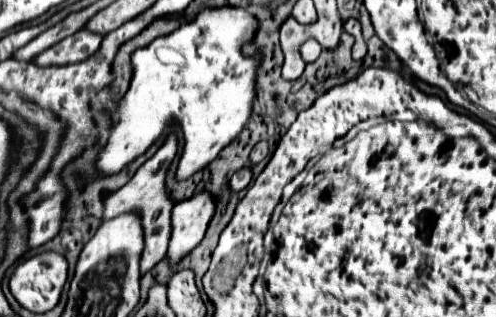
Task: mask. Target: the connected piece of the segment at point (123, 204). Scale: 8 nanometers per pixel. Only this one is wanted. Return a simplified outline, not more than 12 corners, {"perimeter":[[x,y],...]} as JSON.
{"perimeter":[[169,135],[127,185],[103,201],[101,223],[137,213],[141,275],[167,249],[171,199],[165,173],[177,153]]}

